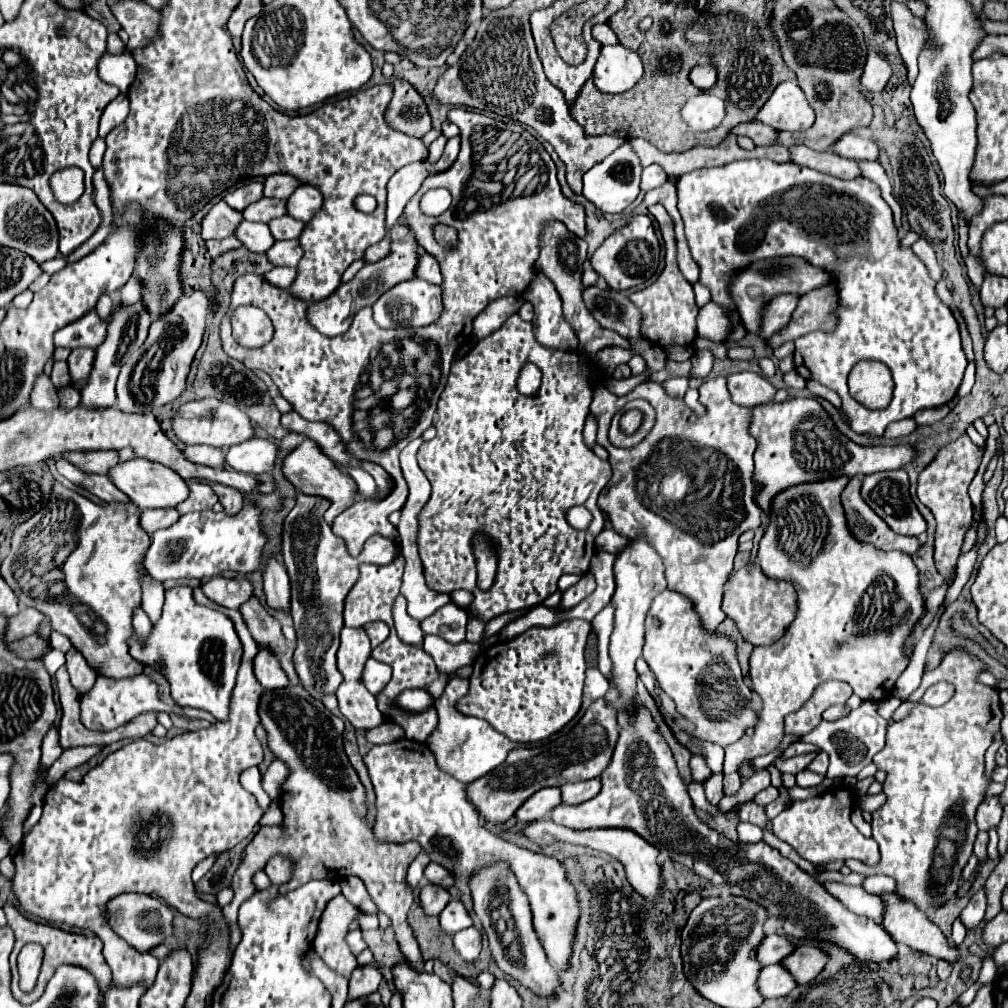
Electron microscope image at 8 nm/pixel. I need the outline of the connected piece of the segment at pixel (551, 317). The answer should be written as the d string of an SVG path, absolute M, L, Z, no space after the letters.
M538 273L534 283L526 289L524 299L534 305L534 337L548 349L575 351L578 338L562 315L562 301L554 283Z

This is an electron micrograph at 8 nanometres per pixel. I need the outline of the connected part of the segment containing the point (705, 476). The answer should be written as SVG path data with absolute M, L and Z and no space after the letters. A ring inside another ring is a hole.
M724 377L702 383L700 403L706 405L706 415L692 413L684 403L684 399L670 397L664 391L664 387L656 381L646 381L624 396L610 393L604 387L604 383L600 383L594 387L594 399L590 411L598 419L596 441L610 453L608 461L612 463L614 471L612 477L622 477L618 483L614 481L608 483L608 487L600 493L598 497L600 509L610 513L614 531L620 533L622 537L628 539L638 535L648 537L648 543L662 555L662 559L666 559L668 587L688 595L694 601L696 609L700 611L704 627L716 629L724 621L724 611L720 609L724 595L722 591L734 565L738 537L746 529L756 529L762 525L762 511L758 511L758 505L754 503L756 487L752 483L752 471L754 471L752 455L756 449L756 439L750 435L752 409L738 407L736 403L732 403ZM635 399L650 399L650 403L658 411L658 421L642 443L638 443L632 449L618 449L608 441L608 423L628 402Z

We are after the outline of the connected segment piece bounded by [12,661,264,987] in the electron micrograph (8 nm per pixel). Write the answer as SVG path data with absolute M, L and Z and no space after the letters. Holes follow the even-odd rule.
M246 661L238 671L238 687L234 687L234 703L226 723L216 721L208 729L182 733L166 739L160 745L154 745L146 739L136 739L126 747L110 753L100 765L90 769L82 783L60 779L52 789L48 789L44 797L42 819L26 835L22 849L14 857L16 875L12 885L20 901L20 909L54 925L66 923L70 927L92 929L104 943L104 957L118 987L130 987L136 981L144 981L146 987L150 987L158 965L150 953L132 951L132 947L110 929L106 903L114 897L122 893L158 895L170 907L192 919L202 917L202 923L218 925L222 919L220 907L204 903L196 897L190 873L202 859L220 855L248 837L264 813L256 797L240 785L240 773L244 771L244 765L246 769L260 765L264 757L262 745L254 733L256 725L260 723L258 703L262 691L264 689L254 675L252 661ZM240 741L246 741L246 749L240 747Z

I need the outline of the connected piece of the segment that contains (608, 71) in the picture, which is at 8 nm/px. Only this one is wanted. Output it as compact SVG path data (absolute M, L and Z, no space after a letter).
M618 43L602 47L592 79L598 91L616 95L632 89L640 81L642 73L642 57L636 51Z

